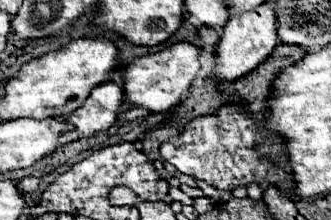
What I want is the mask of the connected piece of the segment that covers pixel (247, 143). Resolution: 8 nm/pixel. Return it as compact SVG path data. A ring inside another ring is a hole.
M222 105L218 113L196 117L190 121L178 137L162 143L160 155L172 163L180 173L192 175L206 181L208 185L224 191L234 191L236 187L248 187L256 181L262 191L270 185L280 185L286 179L286 173L274 163L260 159L254 151L260 137L260 127L240 111L240 105ZM272 169L272 175L268 175Z

